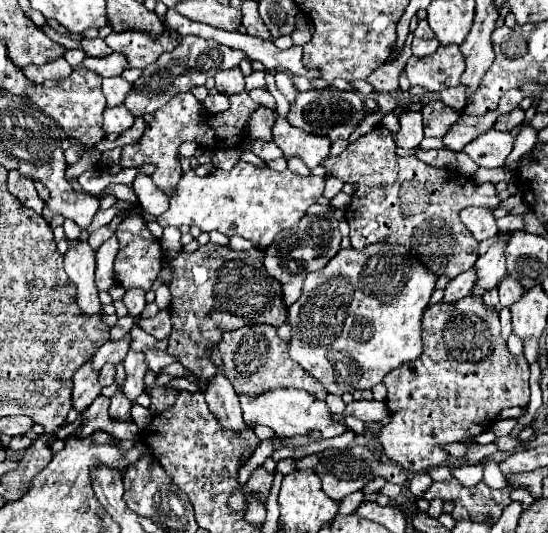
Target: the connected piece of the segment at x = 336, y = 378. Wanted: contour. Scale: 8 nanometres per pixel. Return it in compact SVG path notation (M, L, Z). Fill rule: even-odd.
M374 243L362 251L340 249L324 269L306 277L302 297L288 309L292 323L290 357L320 381L328 393L344 395L356 389L372 389L382 383L388 371L422 355L422 313L436 289L436 281L438 275L430 273L414 253L400 245Z

